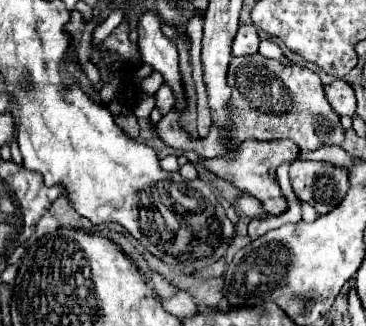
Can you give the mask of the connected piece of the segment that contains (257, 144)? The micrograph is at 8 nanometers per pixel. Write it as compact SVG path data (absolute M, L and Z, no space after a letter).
M244 140L242 146L238 146L238 154L234 154L234 150L230 152L230 158L220 156L220 158L200 158L200 166L204 166L206 170L214 172L216 176L234 182L236 188L250 192L252 196L256 196L266 212L270 214L282 214L288 208L288 202L284 198L284 194L280 192L280 186L276 182L276 168L286 162L292 160L298 154L298 146L292 140L274 140L274 142L260 142L260 140Z

